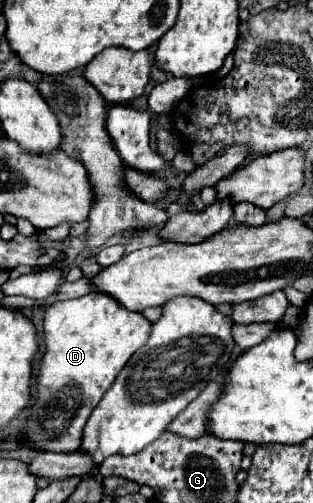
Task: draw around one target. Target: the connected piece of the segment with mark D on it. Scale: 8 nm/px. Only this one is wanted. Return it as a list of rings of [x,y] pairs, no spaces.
[[[89,292],[75,300],[63,300],[45,312],[45,356],[39,372],[39,394],[31,404],[25,442],[31,448],[51,452],[71,452],[81,444],[81,432],[93,406],[109,390],[117,372],[137,352],[153,322],[141,312],[131,312],[105,292]]]

